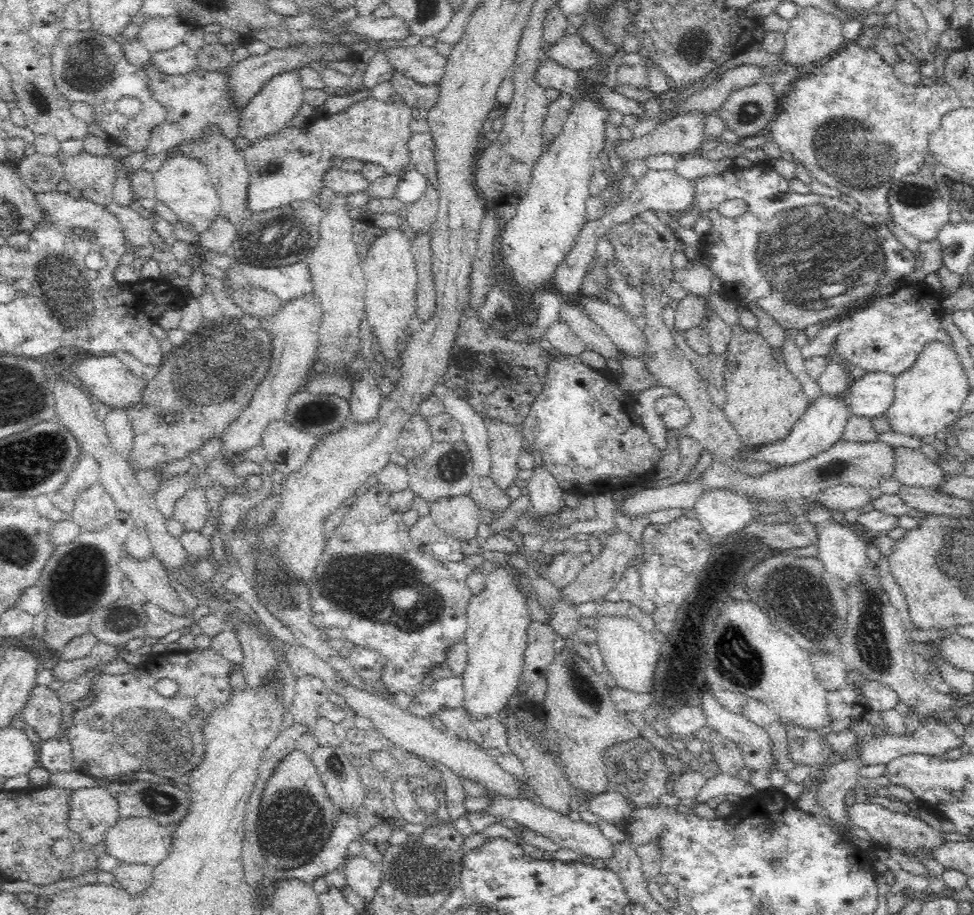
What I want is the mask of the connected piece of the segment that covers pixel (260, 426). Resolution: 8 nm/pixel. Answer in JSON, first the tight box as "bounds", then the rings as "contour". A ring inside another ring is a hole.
{"bounds":[220,293,323,468],"contour":[[[312,293],[286,304],[281,303],[275,309],[270,327],[272,333],[270,368],[258,383],[248,406],[226,427],[221,436],[220,452],[224,453],[224,461],[232,463],[232,468],[239,461],[243,461],[245,454],[254,446],[261,446],[262,434],[272,420],[284,420],[288,399],[294,393],[303,390],[305,382],[313,371],[316,346],[319,344],[319,331],[323,322],[320,300]]]}

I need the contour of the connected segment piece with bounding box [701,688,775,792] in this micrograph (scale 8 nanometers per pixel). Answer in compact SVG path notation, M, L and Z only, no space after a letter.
M710 688L703 692L701 707L705 714L705 726L711 728L712 731L723 734L726 738L733 740L740 747L745 760L745 766L751 771L751 778L749 780L750 786L754 787L758 792L762 792L772 787L770 773L775 770L775 757L772 751L770 751L770 746L772 746L773 743L767 730L750 722L750 720L742 714L726 710L720 705L718 700L716 700L714 692Z

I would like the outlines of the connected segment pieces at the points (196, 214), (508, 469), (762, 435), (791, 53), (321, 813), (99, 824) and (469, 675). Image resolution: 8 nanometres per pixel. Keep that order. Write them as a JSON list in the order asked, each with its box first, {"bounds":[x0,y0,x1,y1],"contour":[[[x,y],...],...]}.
[{"bounds":[153,150,221,236],"contour":[[[173,150],[164,156],[160,169],[153,173],[153,181],[156,200],[162,201],[174,211],[179,220],[178,224],[194,229],[199,236],[219,215],[221,200],[207,171],[207,166],[201,160],[190,158]]]},{"bounds":[483,418,523,491],"contour":[[[483,418],[486,425],[491,450],[490,478],[494,485],[506,491],[508,486],[515,484],[519,468],[516,460],[521,453],[523,435],[519,426],[510,425],[500,420]]]},{"bounds":[721,324,809,449],"contour":[[[740,324],[732,328],[733,334],[729,347],[727,369],[725,372],[726,400],[721,409],[726,418],[730,421],[733,430],[736,430],[740,441],[750,449],[760,449],[768,446],[776,440],[783,440],[788,436],[792,426],[799,421],[799,418],[809,407],[809,399],[802,391],[802,384],[796,376],[786,368],[783,358],[780,362],[775,362],[775,354],[772,352],[770,344],[757,332],[757,330],[746,330]]]},{"bounds":[778,7,846,76],"contour":[[[816,7],[800,8],[798,14],[790,21],[790,28],[785,32],[785,47],[778,54],[782,61],[798,67],[798,76],[812,74],[821,62],[834,52],[842,49],[846,43],[842,34],[842,21],[832,13],[826,13]]]},{"bounds":[257,749,340,870],"contour":[[[294,749],[270,776],[260,802],[257,822],[259,844],[275,870],[291,869],[310,862],[332,836],[340,810],[328,795],[311,757]]]},{"bounds":[66,787,121,846],"contour":[[[106,787],[82,788],[76,790],[70,798],[66,826],[72,832],[80,834],[86,845],[95,846],[104,840],[104,833],[108,830],[108,827],[113,827],[121,818],[118,802],[108,793]]]},{"bounds":[461,564,532,720],"contour":[[[493,564],[488,568],[484,590],[471,594],[469,600],[465,634],[468,662],[462,676],[464,698],[461,707],[471,720],[500,714],[519,684],[527,647],[528,625],[532,620],[526,605],[526,595],[522,595],[518,589],[521,579],[508,572],[514,570],[517,569],[510,565],[504,568]]]}]

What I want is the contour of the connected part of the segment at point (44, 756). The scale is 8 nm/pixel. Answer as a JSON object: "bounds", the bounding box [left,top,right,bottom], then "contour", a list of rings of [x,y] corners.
{"bounds":[38,729,74,772],"contour":[[[59,729],[56,736],[38,746],[39,766],[51,772],[68,772],[73,769],[74,756],[66,733]]]}

